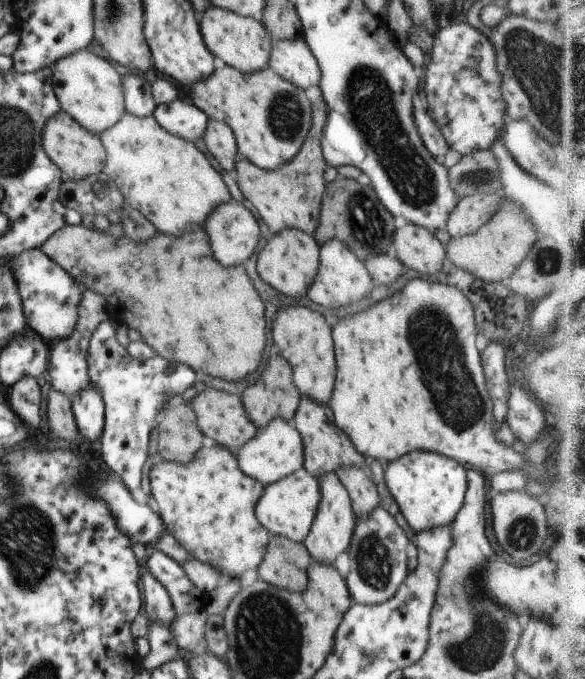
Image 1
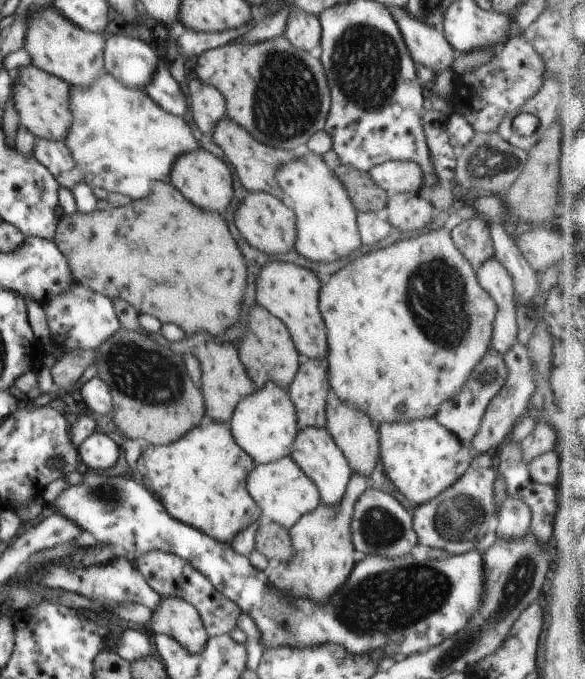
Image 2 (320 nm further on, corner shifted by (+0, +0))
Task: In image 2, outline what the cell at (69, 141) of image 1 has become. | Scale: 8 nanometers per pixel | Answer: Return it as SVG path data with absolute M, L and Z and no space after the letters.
M35 65L17 67L10 72L10 80L10 99L19 116L18 125L25 127L34 138L62 141L72 120L68 108L69 86L62 79L57 79L57 76L42 71Z

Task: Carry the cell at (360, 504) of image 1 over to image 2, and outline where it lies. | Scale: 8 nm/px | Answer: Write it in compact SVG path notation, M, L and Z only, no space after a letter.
M329 390L329 394L327 395L325 411L325 428L333 438L334 444L340 449L343 457L348 462L350 472L362 474L369 480L369 474L371 474L379 459L378 432L372 426L371 420L369 420L365 412L361 412L361 410L357 410L357 408L351 408L351 406L345 404L344 401L336 399L331 390Z

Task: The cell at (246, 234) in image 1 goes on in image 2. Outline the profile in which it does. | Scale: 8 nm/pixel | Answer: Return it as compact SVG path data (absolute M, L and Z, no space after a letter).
M196 147L190 152L177 156L171 164L169 180L197 208L221 212L221 210L226 210L232 198L230 170L217 156L213 156L202 147Z

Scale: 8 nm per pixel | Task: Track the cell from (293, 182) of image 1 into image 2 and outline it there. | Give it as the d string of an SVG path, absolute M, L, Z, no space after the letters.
M226 116L220 119L209 133L212 142L223 151L227 164L233 168L237 174L239 183L246 191L267 192L270 196L283 200L283 192L274 180L276 169L285 161L293 159L299 155L299 151L286 150L285 148L272 147L254 140L240 125L232 122Z

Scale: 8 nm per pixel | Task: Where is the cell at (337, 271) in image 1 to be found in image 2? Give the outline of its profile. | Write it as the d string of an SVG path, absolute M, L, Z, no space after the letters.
M300 149L299 155L285 161L276 169L274 180L283 192L283 201L294 215L294 249L310 261L329 263L343 258L362 244L356 223L356 210L352 206L343 184L331 168L325 165L322 156Z

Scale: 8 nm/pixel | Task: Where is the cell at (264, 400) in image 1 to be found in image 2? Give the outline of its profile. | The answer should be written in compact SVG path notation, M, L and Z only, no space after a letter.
M256 303L249 308L247 314L247 330L239 344L238 358L255 388L260 388L268 381L287 387L302 360L298 357L285 326Z

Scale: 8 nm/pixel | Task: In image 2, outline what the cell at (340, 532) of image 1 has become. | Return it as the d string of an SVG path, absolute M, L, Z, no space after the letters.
M325 427L298 429L293 438L289 457L297 464L299 470L316 484L321 503L329 506L340 503L341 495L350 479L351 472L348 462L334 444L333 438Z

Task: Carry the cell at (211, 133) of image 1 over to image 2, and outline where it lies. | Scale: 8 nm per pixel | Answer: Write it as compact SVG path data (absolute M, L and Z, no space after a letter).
M197 78L187 81L187 104L193 123L202 134L209 134L213 126L225 117L223 96Z

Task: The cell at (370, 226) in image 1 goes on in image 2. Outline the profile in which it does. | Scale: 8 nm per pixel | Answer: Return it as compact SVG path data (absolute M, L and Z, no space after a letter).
M339 165L333 169L333 173L343 184L356 212L384 213L385 200L389 194L372 182L368 171L359 171L350 166Z

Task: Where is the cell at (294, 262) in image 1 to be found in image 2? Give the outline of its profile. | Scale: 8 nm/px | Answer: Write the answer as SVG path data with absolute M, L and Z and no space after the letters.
M247 191L243 200L237 206L234 213L234 224L247 243L263 252L265 255L273 257L275 254L286 252L294 245L294 215L289 205L275 196L270 196L267 192Z

